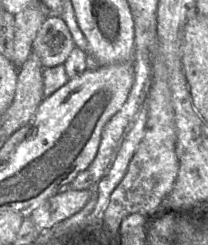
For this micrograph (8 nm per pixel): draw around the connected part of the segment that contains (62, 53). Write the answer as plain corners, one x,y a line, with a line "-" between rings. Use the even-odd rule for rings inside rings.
57,16
48,17
40,26
32,45
44,69
64,65
75,48
71,33

